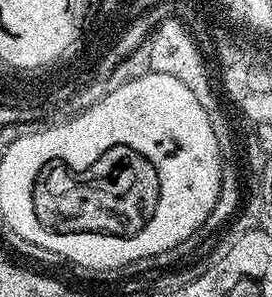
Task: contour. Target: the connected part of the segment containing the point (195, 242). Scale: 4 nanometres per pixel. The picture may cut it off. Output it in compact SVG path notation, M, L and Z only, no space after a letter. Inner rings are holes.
M171 16L162 19L155 26L154 31L150 33L149 38L152 40L150 45L150 59L152 59L152 71L155 74L167 74L176 76L196 100L200 100L200 108L208 112L208 121L212 124L212 132L216 132L216 140L220 148L222 157L222 183L220 184L220 196L216 196L216 204L212 212L208 212L208 220L195 232L188 240L184 240L176 248L168 252L160 252L156 256L148 256L136 260L132 264L124 264L116 271L117 277L130 278L133 274L146 274L149 270L170 270L173 266L181 264L185 258L190 258L234 213L238 210L238 201L242 198L242 186L238 183L238 154L234 151L234 134L230 131L230 122L226 119L226 114L222 111L222 106L218 103L218 98L214 95L214 86L210 83L210 74L206 71L206 58L202 55L203 47L195 41L191 29L186 26L185 21L180 17Z

